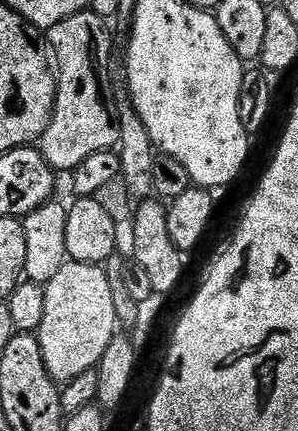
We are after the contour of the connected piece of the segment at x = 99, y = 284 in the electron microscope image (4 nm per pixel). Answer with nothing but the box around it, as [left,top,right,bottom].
[37,260,118,383]

